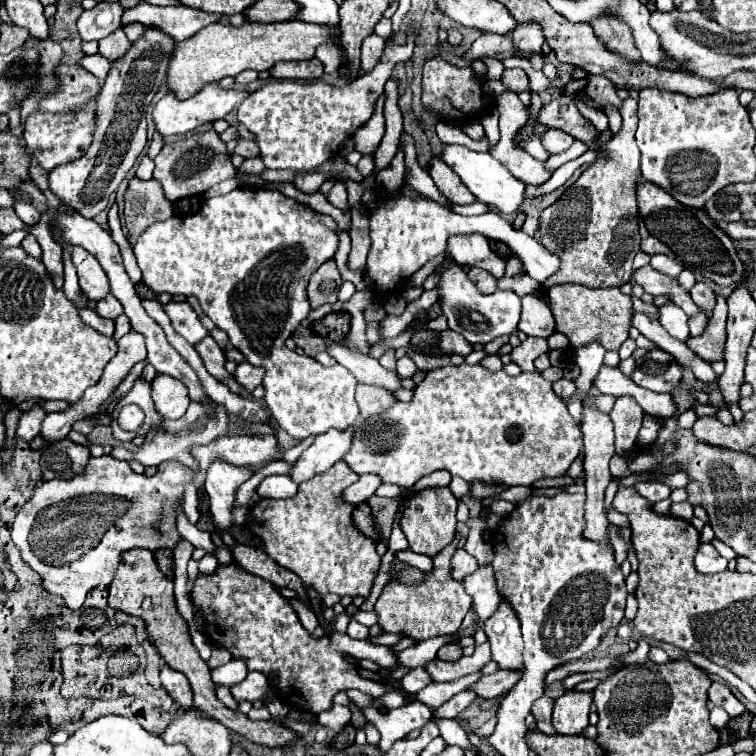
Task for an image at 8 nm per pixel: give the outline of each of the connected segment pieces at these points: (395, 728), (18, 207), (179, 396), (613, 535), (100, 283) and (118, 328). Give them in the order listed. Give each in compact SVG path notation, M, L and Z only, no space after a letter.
M417 700L391 710L391 724L375 724L381 732L381 742L379 742L381 752L387 752L387 748L393 742L401 740L411 730L421 728L425 722L429 722L431 714L433 714L433 710Z
M10 190L10 193L15 199L13 208L17 216L19 216L24 224L35 225L40 220L41 214L32 204L18 200L12 193L12 190Z
M157 374L153 384L153 400L155 408L163 418L181 418L189 406L189 394L181 380L171 378L167 374Z
M609 524L609 537L615 552L615 560L618 566L621 566L627 558L628 548L625 541L618 534L617 526Z
M73 248L71 258L79 274L79 286L83 294L91 300L103 300L109 294L109 280L99 260L95 260L95 256L91 256L85 248Z
M121 314L117 320L115 320L115 332L113 332L113 340L119 340L121 336L125 336L127 332L131 330L131 324L127 320L125 314Z

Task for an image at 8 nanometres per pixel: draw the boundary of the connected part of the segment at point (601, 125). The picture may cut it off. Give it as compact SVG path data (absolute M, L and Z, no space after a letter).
M576 96L574 102L580 113L588 119L599 132L609 128L608 118L602 110L591 108L582 100L577 99Z

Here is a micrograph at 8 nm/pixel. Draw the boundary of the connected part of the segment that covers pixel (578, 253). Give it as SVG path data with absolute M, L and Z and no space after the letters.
M629 90L629 98L623 100L621 104L621 116L623 116L623 126L613 138L605 144L605 148L599 152L597 160L577 178L577 182L563 192L563 196L549 208L541 212L541 224L539 224L539 242L559 256L561 266L559 270L547 278L545 284L541 284L541 292L545 294L551 286L555 284L581 284L587 288L621 288L631 280L633 272L633 256L639 252L639 208L637 208L637 184L643 180L641 178L641 168L639 168L639 148L635 144L635 128L637 128L637 92Z

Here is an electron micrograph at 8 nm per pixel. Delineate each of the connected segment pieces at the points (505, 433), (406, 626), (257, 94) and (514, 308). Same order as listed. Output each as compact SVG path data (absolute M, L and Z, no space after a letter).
M461 364L461 366L445 366L445 368L437 368L437 370L431 370L427 372L425 380L415 388L415 396L411 402L399 402L395 404L395 408L389 408L383 416L377 416L375 420L361 420L359 426L355 426L355 436L353 436L353 446L351 450L347 452L347 456L343 458L349 468L357 474L363 474L363 472L375 472L381 476L383 482L389 482L389 484L399 484L403 486L405 490L411 488L419 478L435 472L435 470L447 470L451 472L453 476L461 476L463 480L471 482L471 480L481 480L485 484L505 484L505 486L517 486L517 484L523 484L523 486L531 486L533 482L537 480L543 480L543 478L555 478L555 476L563 476L571 462L581 454L583 450L583 436L581 436L581 430L579 430L579 424L571 418L565 402L561 398L555 396L555 392L551 390L551 382L543 380L539 372L533 372L531 376L527 376L525 372L521 372L517 378L511 378L507 376L503 370L499 372L489 372L485 370L481 364L475 364L475 366L469 366L469 364Z
M455 534L455 540L433 556L435 570L427 574L427 580L421 586L407 586L399 582L389 582L379 600L375 602L375 612L379 614L379 624L385 632L405 632L415 640L427 640L441 634L453 634L459 630L461 620L471 610L471 596L463 590L463 584L453 580L451 576L451 558L457 550L457 542L461 540Z
M411 42L405 46L385 46L383 58L375 70L349 86L331 86L321 80L305 84L291 80L269 82L261 90L255 90L251 100L245 100L239 106L239 122L257 136L261 158L267 168L315 170L325 160L337 156L341 144L371 118L373 106L381 96L393 66L411 56Z
M455 260L441 262L437 270L441 270L441 280L437 284L439 298L443 302L443 314L451 330L465 336L465 340L471 344L487 344L499 336L507 336L517 330L519 316L521 316L521 298L515 292L495 290L493 294L479 294L477 288L471 286L471 280L467 280L463 268L455 264Z

